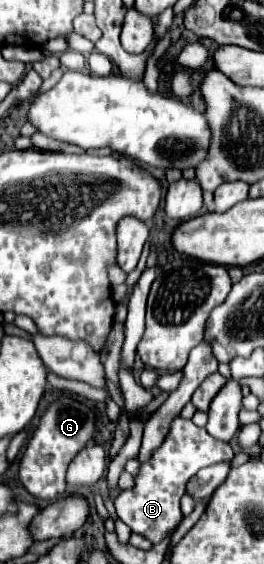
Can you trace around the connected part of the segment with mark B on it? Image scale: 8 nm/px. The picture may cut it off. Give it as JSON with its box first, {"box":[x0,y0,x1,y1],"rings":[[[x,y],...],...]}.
{"box":[115,415,233,543],"rings":[[[177,415],[167,433],[167,441],[161,443],[155,453],[141,463],[139,473],[133,477],[135,487],[121,491],[121,495],[115,499],[115,511],[117,517],[131,527],[133,533],[145,535],[149,541],[159,543],[169,529],[177,527],[181,523],[181,507],[179,501],[185,493],[187,481],[203,467],[215,465],[219,461],[231,461],[233,449],[229,443],[223,443],[207,433],[205,427],[197,427],[193,421],[183,419]]]}

